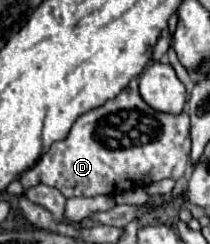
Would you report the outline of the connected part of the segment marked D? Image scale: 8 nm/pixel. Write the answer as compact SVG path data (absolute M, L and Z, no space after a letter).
M132 79L128 87L116 95L112 101L106 101L102 107L96 107L76 119L66 139L56 141L38 163L20 175L24 189L30 189L38 183L56 187L64 197L94 197L94 195L114 195L118 191L128 191L134 187L150 185L160 179L180 179L188 167L190 153L190 119L182 111L178 115L160 113L152 109L138 93L138 81Z

